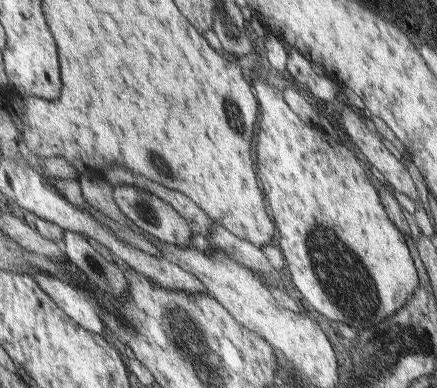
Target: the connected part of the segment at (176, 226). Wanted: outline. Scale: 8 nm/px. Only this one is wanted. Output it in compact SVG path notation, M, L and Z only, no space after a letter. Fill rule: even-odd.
M114 185L113 196L116 204L120 206L121 212L130 218L134 227L140 228L143 232L168 245L179 246L183 249L190 248L194 230L189 222L184 220L184 217L180 216L180 213L176 212L176 209L167 201L134 185Z

